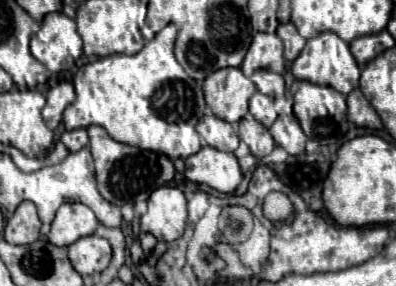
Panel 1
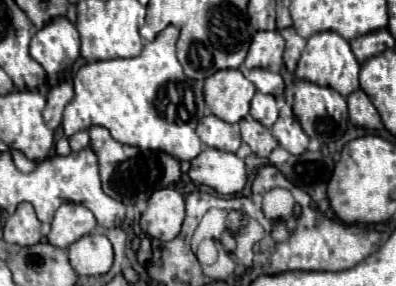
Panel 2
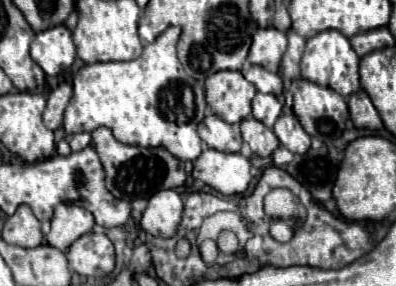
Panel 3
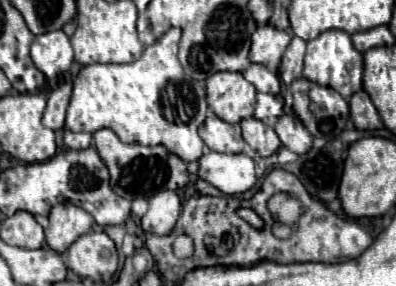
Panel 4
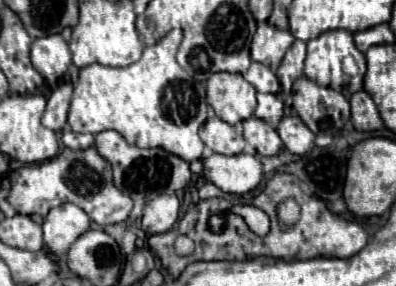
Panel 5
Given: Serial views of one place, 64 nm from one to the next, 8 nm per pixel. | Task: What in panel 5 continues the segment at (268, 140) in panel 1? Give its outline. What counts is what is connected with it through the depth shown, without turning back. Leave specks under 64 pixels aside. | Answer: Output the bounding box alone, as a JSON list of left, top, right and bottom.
[244,116,284,156]

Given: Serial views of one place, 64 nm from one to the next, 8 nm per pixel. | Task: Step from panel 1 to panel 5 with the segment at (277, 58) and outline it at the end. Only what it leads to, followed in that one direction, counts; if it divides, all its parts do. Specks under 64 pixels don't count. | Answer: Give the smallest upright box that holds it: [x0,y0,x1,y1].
[250,22,294,72]

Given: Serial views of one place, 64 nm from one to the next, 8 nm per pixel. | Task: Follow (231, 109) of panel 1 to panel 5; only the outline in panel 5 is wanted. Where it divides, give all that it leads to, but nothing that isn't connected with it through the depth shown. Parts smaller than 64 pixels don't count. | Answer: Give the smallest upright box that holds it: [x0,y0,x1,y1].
[208,72,256,124]

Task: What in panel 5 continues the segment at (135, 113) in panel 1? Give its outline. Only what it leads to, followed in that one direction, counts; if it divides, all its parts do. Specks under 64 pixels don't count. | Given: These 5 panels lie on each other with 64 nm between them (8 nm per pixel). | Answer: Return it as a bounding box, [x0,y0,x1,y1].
[68,30,208,162]

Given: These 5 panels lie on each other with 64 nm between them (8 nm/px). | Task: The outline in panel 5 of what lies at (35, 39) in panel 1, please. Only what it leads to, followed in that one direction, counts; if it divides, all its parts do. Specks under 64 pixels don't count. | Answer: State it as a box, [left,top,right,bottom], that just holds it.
[30,34,72,86]

